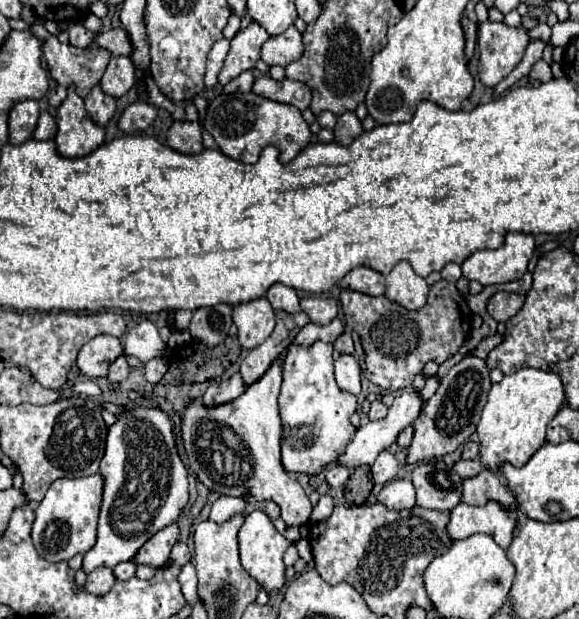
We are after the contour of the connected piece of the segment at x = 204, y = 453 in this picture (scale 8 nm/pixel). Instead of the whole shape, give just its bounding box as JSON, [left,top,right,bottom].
[182,352,312,526]

